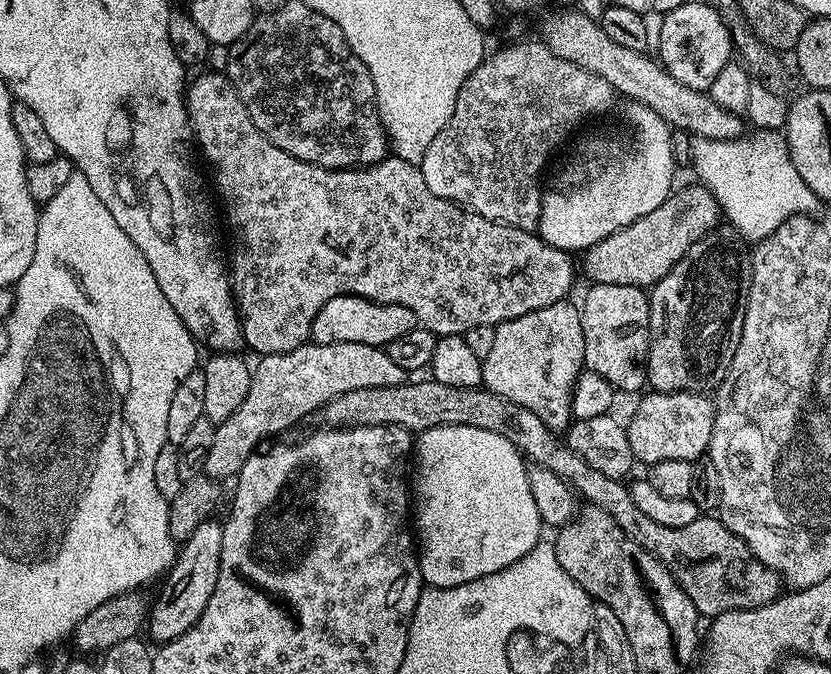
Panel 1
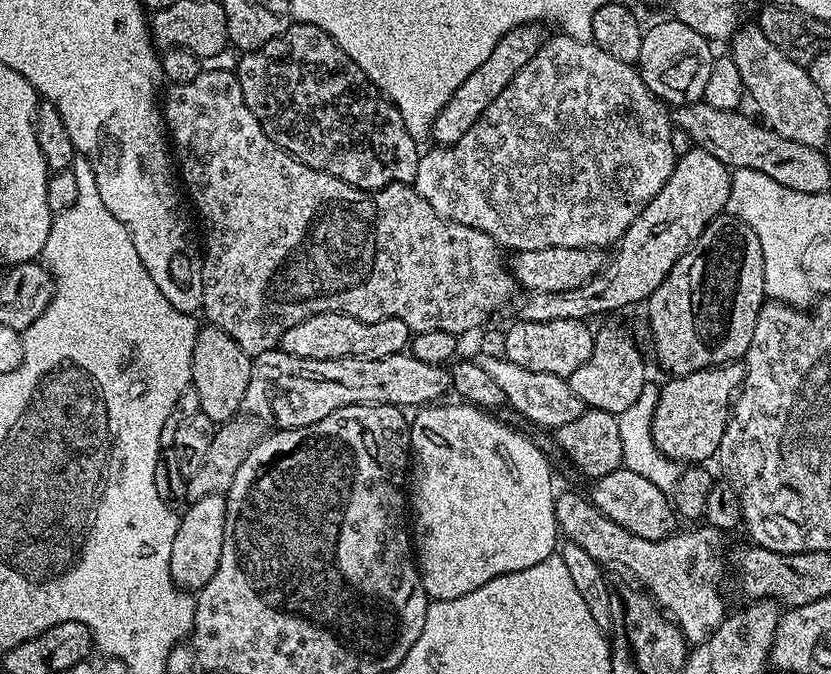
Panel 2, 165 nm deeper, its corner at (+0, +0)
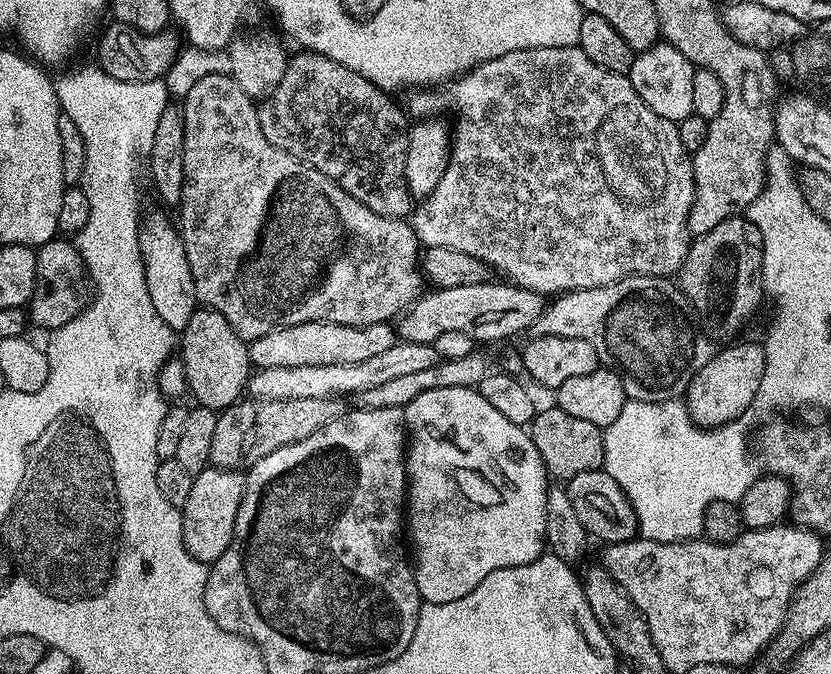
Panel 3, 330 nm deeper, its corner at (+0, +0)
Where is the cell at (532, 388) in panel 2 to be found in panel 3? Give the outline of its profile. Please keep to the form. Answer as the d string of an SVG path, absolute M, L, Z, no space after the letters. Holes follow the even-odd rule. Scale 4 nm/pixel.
M400 340L390 350L385 350L362 362L342 362L334 366L294 366L293 368L261 368L248 377L247 395L254 400L293 400L294 398L348 398L374 386L382 386L406 374L427 370L439 364L440 356L432 344Z

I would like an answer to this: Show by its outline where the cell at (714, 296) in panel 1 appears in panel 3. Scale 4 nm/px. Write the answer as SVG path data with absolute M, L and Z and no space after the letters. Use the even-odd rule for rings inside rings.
M744 214L731 216L718 222L718 226L714 226L714 230L695 237L689 243L684 265L680 267L678 273L678 287L688 295L693 312L696 313L699 323L713 341L728 342L739 337L736 335L747 326L748 319L755 314L756 307L760 304L760 296L765 295L764 279L762 278L763 257L762 234L758 230L758 226L754 226L754 222L750 222L747 215Z

